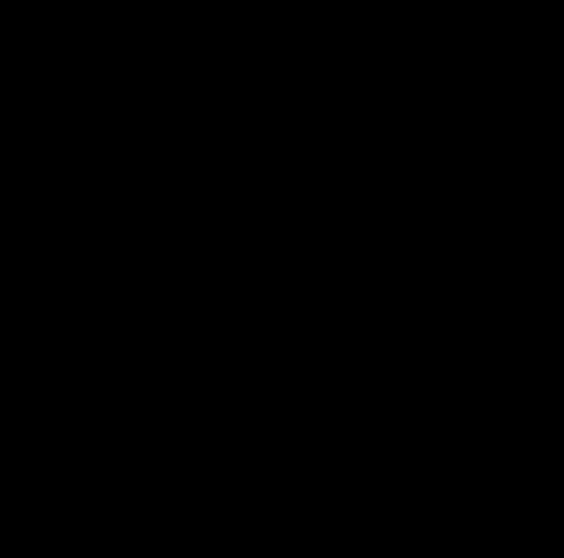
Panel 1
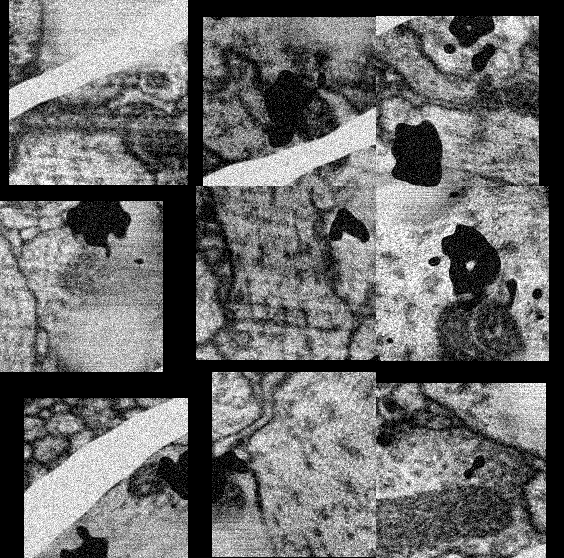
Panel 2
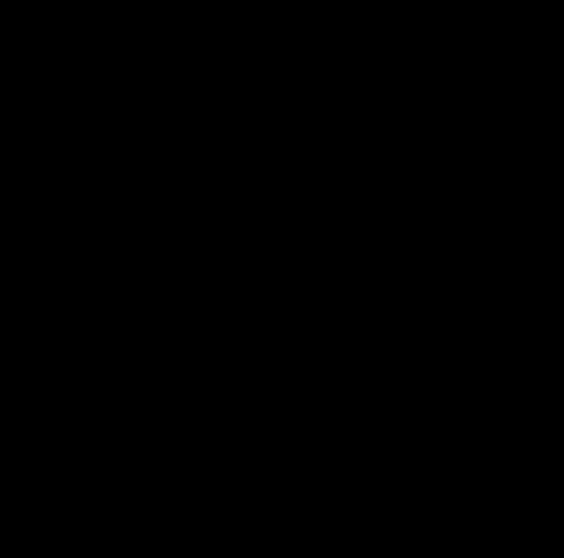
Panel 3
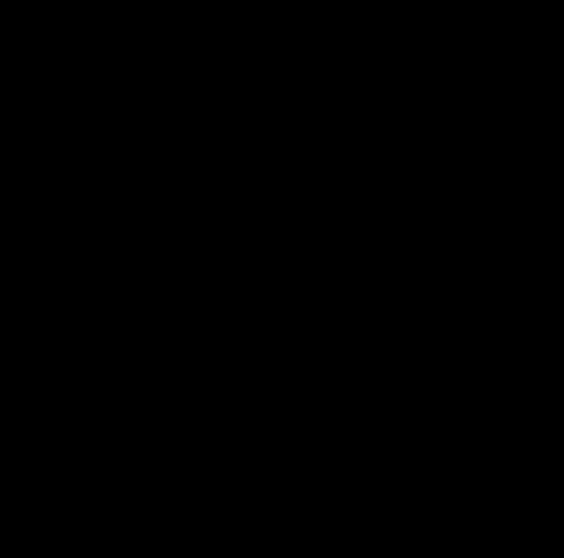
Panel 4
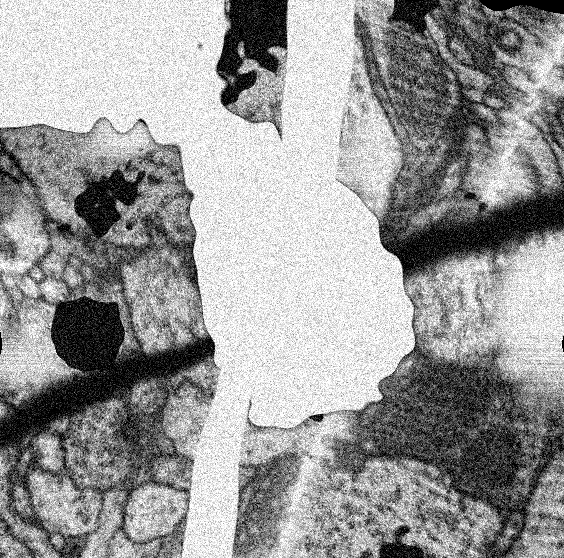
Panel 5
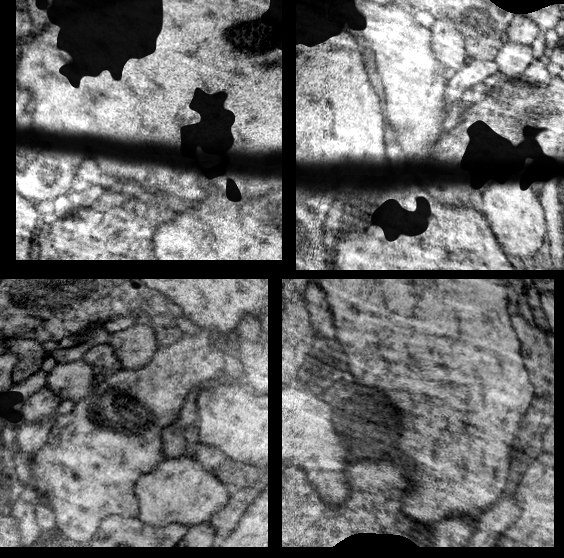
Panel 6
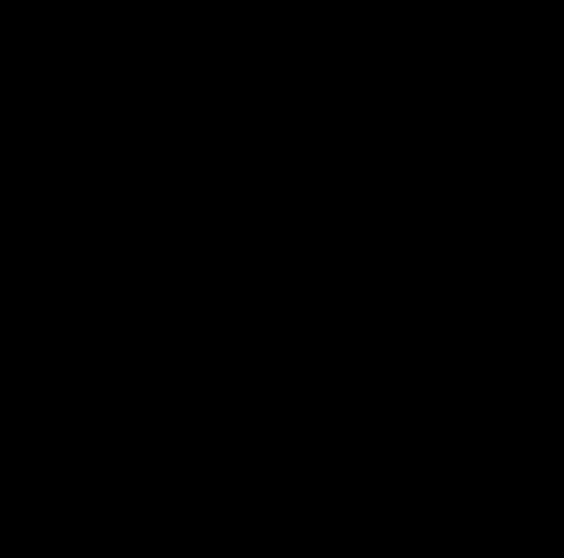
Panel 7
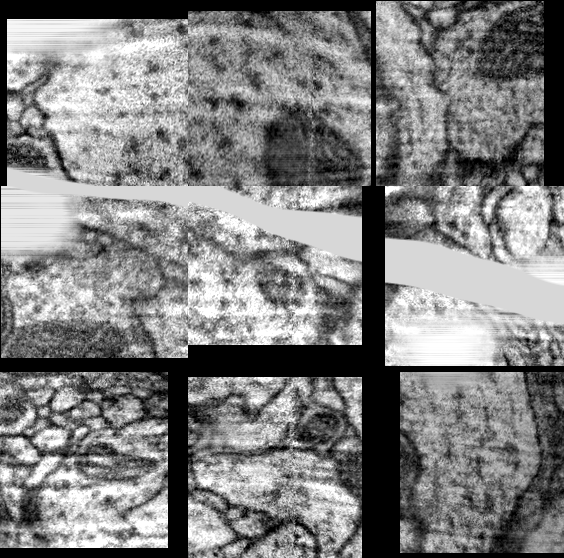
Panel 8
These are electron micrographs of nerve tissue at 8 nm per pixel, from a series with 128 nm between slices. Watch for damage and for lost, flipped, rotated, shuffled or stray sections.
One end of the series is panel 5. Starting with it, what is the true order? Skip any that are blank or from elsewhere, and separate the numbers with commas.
5, 6, 8, 2

